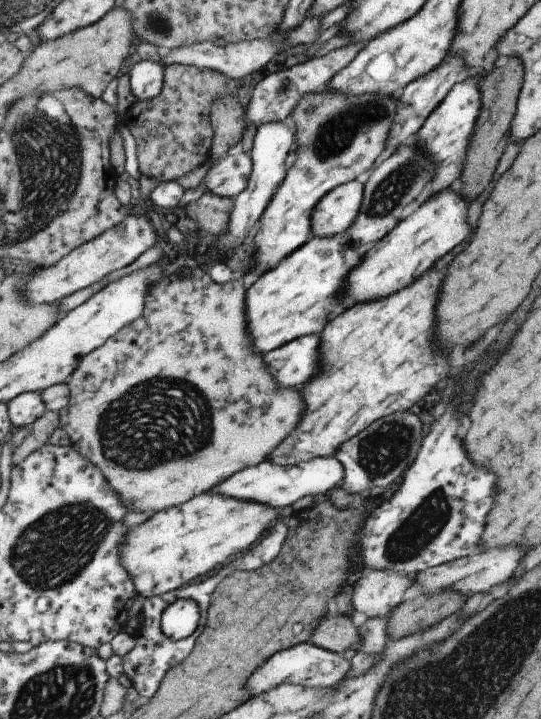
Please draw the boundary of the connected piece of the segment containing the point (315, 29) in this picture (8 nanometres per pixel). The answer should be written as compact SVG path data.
M308 14L308 18L303 21L289 35L277 34L266 39L255 39L252 41L241 41L238 43L228 43L225 46L215 44L211 41L193 43L184 47L172 49L165 58L161 59L163 66L180 64L193 65L199 68L225 72L227 76L234 79L242 79L244 82L249 78L249 74L261 70L265 64L269 64L277 54L281 54L286 48L299 46L299 44L311 45L319 38L319 26L322 17L313 17Z

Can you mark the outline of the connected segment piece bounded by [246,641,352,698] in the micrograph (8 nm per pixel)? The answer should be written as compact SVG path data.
M308 641L289 647L285 651L276 652L271 659L261 665L261 668L257 669L257 672L253 673L253 676L250 676L246 687L251 698L264 695L284 684L315 688L335 687L341 684L351 667L352 661L345 660L342 654Z

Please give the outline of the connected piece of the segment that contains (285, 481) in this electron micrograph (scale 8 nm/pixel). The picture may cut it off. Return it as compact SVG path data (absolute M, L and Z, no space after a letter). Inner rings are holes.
M317 457L308 463L301 463L293 465L293 468L281 468L269 462L263 462L261 466L253 466L253 468L245 468L243 472L233 474L233 478L225 480L216 484L209 492L214 495L223 495L240 501L255 501L275 509L284 509L285 507L293 507L293 505L306 496L319 496L319 494L331 494L332 491L343 482L345 478L345 470L343 470L343 463L339 459L333 457Z

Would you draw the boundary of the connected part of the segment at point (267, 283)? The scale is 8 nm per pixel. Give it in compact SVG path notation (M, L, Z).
M346 234L313 237L281 264L251 281L246 296L246 317L248 331L254 339L254 352L266 355L296 338L321 334L339 304L337 294L362 258Z

